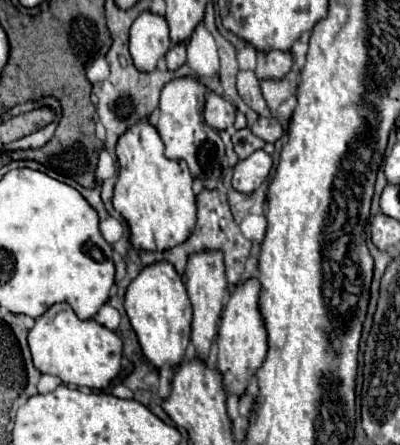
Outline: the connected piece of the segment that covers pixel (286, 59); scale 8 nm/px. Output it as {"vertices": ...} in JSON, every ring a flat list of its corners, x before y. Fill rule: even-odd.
{"vertices":[[259,51,257,53,257,77,259,79,281,79,289,73,293,57,289,51]]}

